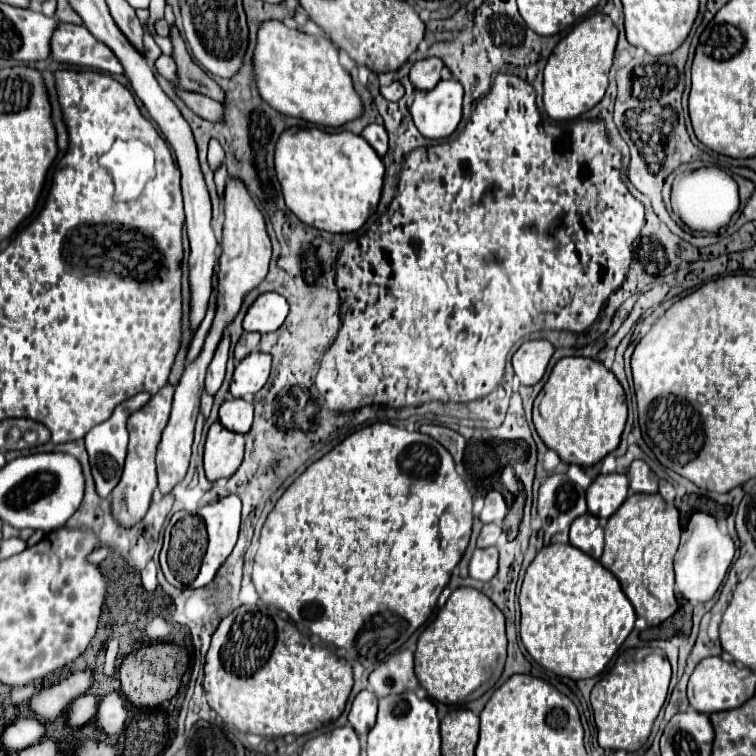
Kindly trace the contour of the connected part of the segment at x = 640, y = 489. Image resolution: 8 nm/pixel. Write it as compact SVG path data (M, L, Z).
M633 461L629 469L629 487L635 493L657 493L657 475L645 461Z

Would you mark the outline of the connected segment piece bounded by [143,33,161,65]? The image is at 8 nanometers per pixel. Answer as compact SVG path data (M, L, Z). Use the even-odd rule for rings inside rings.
M145 33L145 37L143 37L143 45L145 45L145 57L147 57L147 61L153 65L155 59L161 55L161 49L159 49L157 43L153 41L153 37L147 35L147 33Z

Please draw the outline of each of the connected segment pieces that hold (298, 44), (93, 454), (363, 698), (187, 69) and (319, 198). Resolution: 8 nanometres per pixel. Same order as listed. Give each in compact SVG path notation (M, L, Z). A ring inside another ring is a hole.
M263 21L253 51L253 79L263 101L283 115L305 119L315 125L339 127L357 119L363 103L353 89L349 73L339 63L337 47L325 39L289 29L281 21Z
M141 392L133 396L127 402L117 405L111 417L93 427L87 435L85 435L85 445L87 445L87 453L89 453L89 463L91 463L91 473L95 479L95 487L97 487L97 495L99 497L107 497L113 487L117 485L121 471L123 471L123 461L125 461L125 453L127 453L127 441L129 441L129 431L127 431L127 419L133 415L133 412L139 411L149 399L151 395L148 392Z
M363 689L353 699L353 705L349 711L349 723L359 735L367 735L375 725L375 717L377 717L377 697L373 691Z
M171 25L169 31L171 43L173 43L173 59L177 63L177 83L181 89L187 91L195 91L195 93L203 93L211 99L223 101L223 91L219 89L219 85L193 61L193 57L187 51L187 45L179 33L179 29L175 25Z
M289 127L277 139L275 169L283 199L305 225L329 233L357 231L377 209L383 187L383 161L369 143L351 131L327 133L317 127Z

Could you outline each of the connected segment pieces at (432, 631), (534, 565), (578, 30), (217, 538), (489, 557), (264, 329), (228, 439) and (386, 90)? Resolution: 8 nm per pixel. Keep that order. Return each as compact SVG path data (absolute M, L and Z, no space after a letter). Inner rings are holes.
M459 587L423 629L415 651L415 673L431 699L445 705L469 703L497 683L505 667L505 657L507 637L503 613L485 593L473 587Z
M573 545L543 547L525 571L521 593L521 639L545 669L575 681L598 676L635 625L635 609L617 577Z
M595 13L579 21L557 43L545 65L545 81L543 81L543 105L551 119L555 121L575 119L603 99L607 89L607 73L613 63L617 33L619 33L617 27L607 15Z
M227 495L219 499L215 505L205 505L197 511L207 525L209 533L209 561L211 567L217 565L229 557L237 543L239 535L239 523L241 523L241 499L237 495Z
M475 549L471 561L469 561L469 575L479 581L489 581L497 573L497 549Z
M263 293L247 309L243 329L257 333L271 333L283 325L287 311L289 303L285 297L281 297L279 293Z
M219 421L209 427L205 443L205 475L209 481L231 477L243 461L245 439L241 433L225 429Z
M393 81L391 85L381 85L381 95L387 99L387 101L399 101L401 97L403 97L403 85L401 83L397 83L397 81Z

